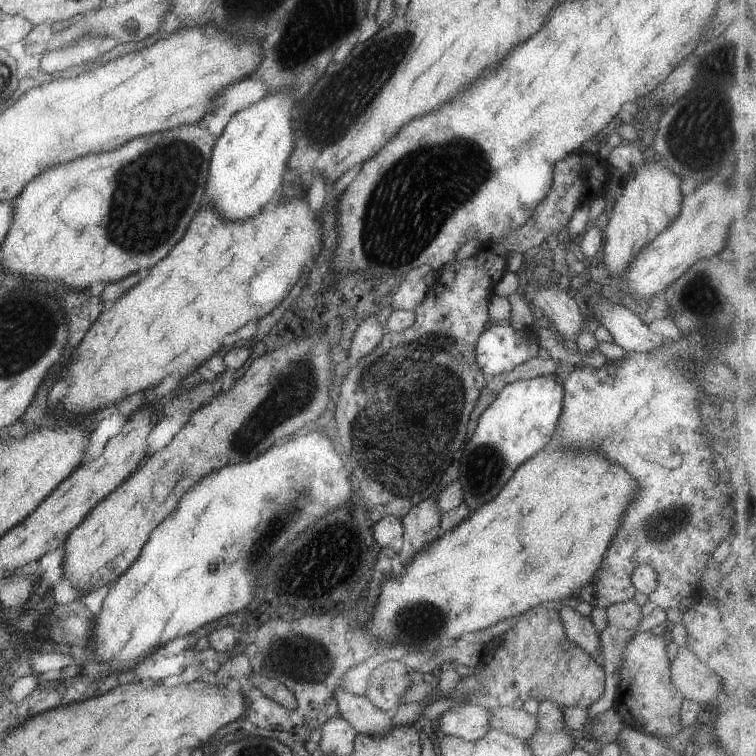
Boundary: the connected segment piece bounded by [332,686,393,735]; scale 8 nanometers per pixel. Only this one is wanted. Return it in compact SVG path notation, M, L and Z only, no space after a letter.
M339 686L332 692L337 714L364 735L384 735L393 725L384 711L375 708L363 695L345 693Z

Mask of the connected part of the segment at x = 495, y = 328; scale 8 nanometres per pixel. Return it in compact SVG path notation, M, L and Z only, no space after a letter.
M495 323L485 328L474 346L475 362L486 378L509 372L517 365L537 357L539 347L533 332L521 332L511 323Z

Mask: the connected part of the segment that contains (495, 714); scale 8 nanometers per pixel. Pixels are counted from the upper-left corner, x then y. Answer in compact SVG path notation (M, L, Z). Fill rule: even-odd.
M500 706L487 708L487 710L490 728L499 729L504 733L520 738L522 741L528 739L538 730L536 716L521 708L514 709L513 707Z

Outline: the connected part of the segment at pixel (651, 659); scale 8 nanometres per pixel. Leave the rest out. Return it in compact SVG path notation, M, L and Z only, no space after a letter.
M636 631L627 641L617 669L619 680L612 706L627 727L662 739L668 739L683 729L680 725L683 696L670 681L670 662L665 655L665 646L666 641L659 634L653 635L649 631Z

